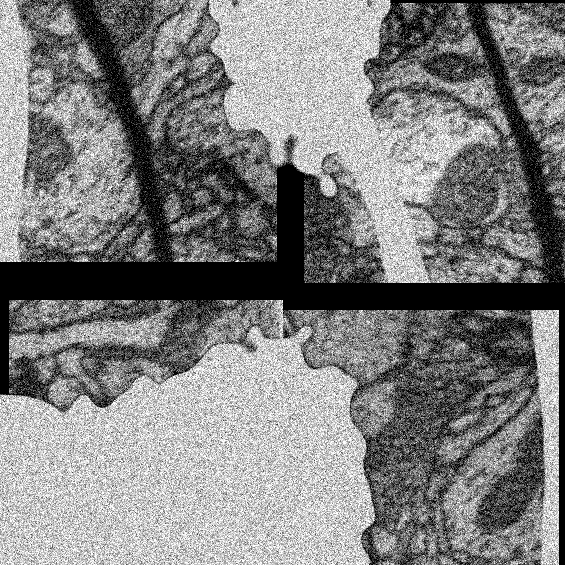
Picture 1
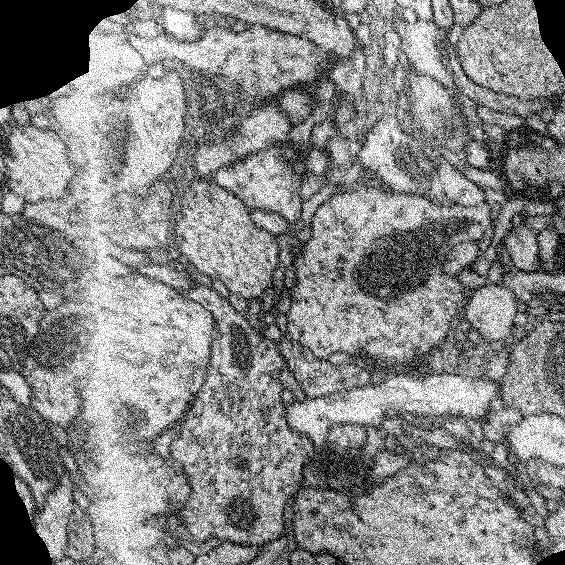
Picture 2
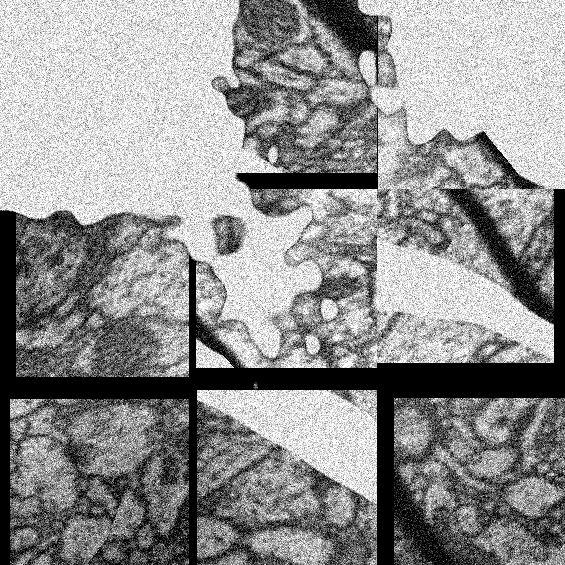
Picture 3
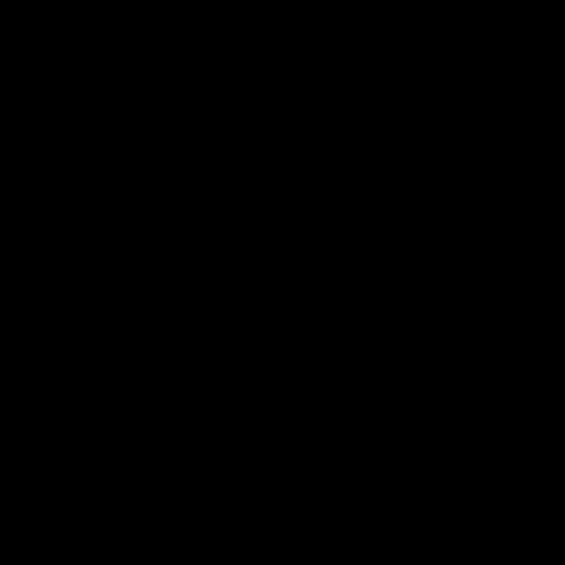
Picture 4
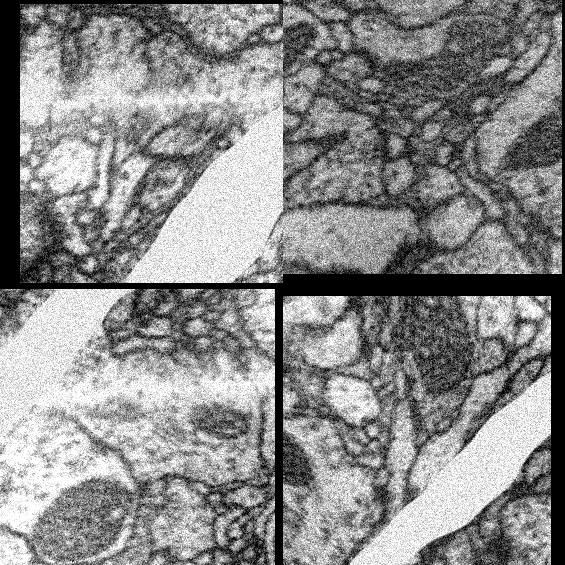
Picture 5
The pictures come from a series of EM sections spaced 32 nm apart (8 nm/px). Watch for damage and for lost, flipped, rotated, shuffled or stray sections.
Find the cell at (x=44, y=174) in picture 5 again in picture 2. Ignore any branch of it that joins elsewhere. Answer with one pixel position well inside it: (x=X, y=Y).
(x=36, y=164)

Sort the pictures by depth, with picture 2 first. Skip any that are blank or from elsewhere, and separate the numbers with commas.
2, 3, 1, 5

